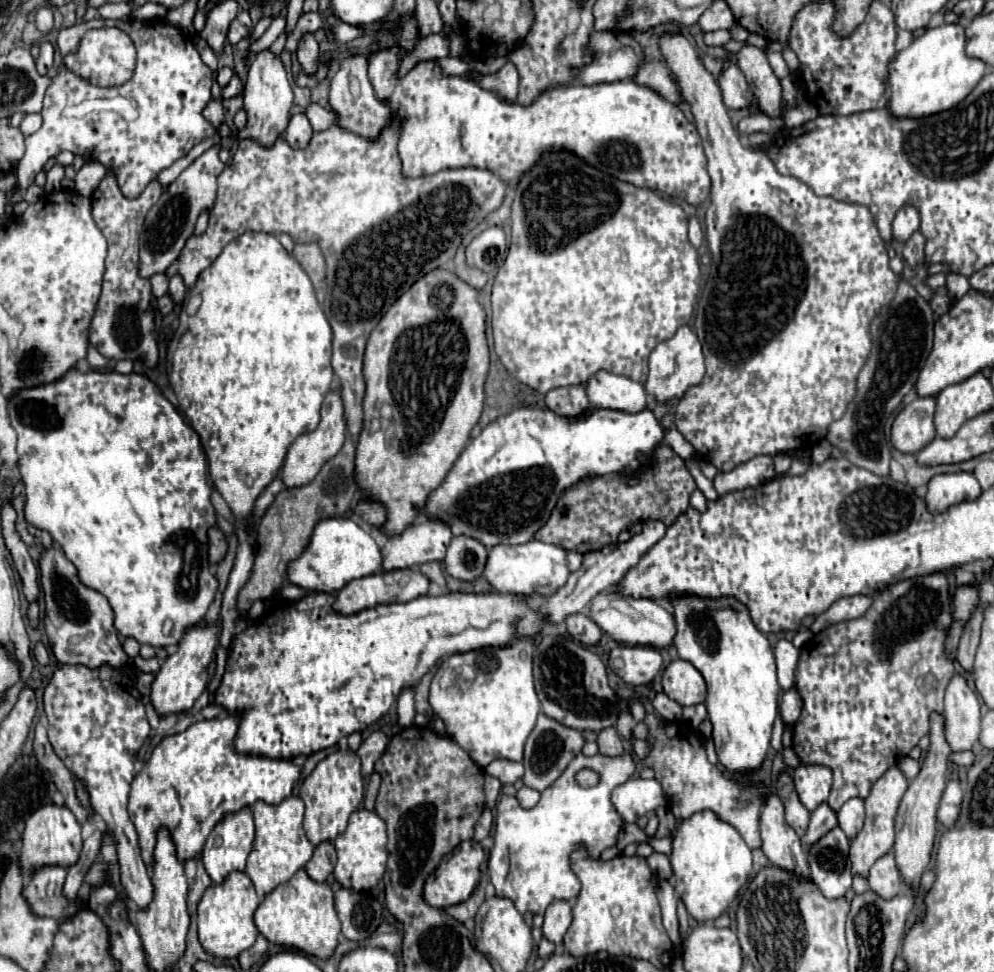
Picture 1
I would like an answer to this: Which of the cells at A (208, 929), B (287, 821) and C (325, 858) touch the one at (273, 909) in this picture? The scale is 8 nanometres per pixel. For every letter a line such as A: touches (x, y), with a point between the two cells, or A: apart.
A: touches (253, 918)
B: touches (281, 883)
C: touches (312, 878)

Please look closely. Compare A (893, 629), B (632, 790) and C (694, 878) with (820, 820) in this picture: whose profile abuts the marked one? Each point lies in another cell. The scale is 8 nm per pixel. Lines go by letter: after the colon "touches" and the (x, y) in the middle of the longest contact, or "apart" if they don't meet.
A: touches (830, 806)
B: apart
C: apart

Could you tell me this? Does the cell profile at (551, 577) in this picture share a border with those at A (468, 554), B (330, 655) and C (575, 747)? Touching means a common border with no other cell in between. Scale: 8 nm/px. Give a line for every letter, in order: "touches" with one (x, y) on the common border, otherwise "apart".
A: touches (485, 563)
B: touches (512, 594)
C: apart

